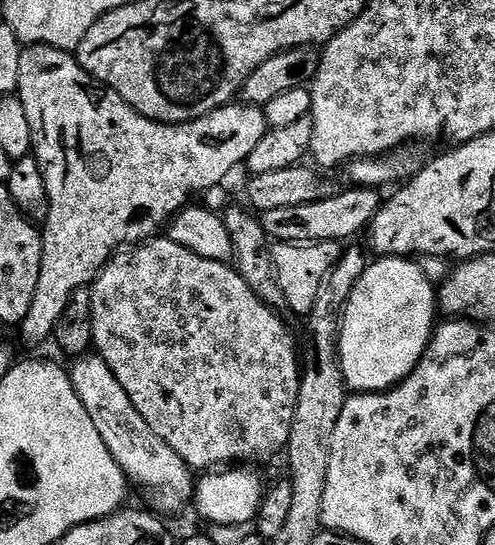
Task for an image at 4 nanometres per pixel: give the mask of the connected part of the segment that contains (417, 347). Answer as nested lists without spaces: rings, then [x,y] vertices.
[[[382,257],[371,262],[370,267],[356,281],[352,297],[342,312],[342,325],[338,337],[338,356],[342,362],[342,372],[347,388],[351,392],[387,391],[397,383],[402,383],[416,369],[424,357],[430,337],[436,326],[436,287],[424,277],[417,262],[410,257]]]

